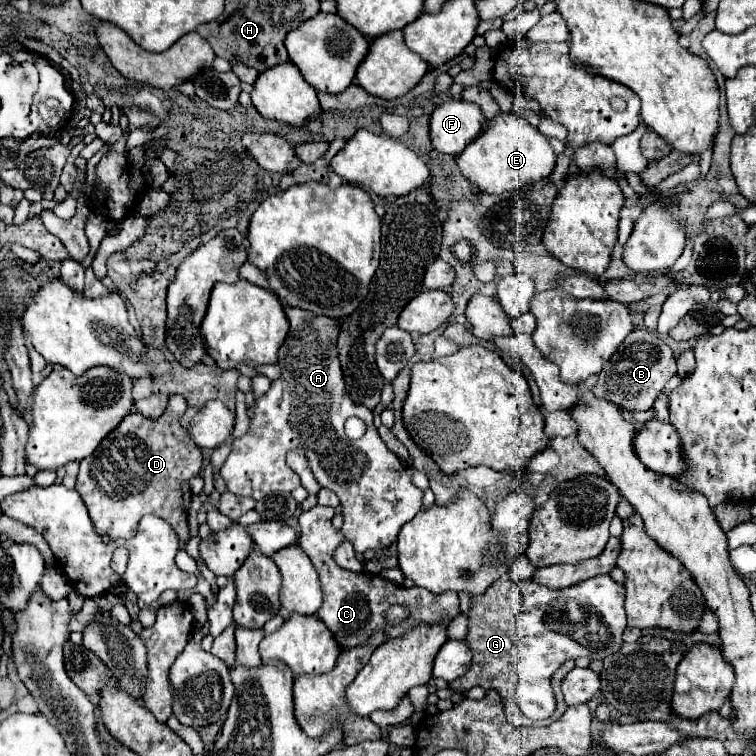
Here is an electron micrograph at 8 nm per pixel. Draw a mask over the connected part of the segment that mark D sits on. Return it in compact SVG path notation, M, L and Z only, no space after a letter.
M173 395L159 419L129 413L121 425L101 441L93 455L81 461L75 489L83 497L99 535L109 535L111 539L131 539L139 519L153 513L171 523L181 543L189 541L191 535L185 503L191 495L189 479L201 471L201 451L179 425L185 409L185 399Z

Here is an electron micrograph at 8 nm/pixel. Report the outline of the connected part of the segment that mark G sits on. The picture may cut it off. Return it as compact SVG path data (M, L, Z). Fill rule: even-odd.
M505 577L499 579L499 581L495 581L483 595L473 597L473 607L469 611L471 625L469 625L469 633L465 637L467 643L469 643L469 647L471 647L471 651L473 651L473 663L471 663L471 669L463 677L451 681L449 687L453 691L469 691L471 687L477 687L477 685L483 687L483 689L497 689L499 695L505 701L507 719L513 725L517 725L517 727L521 727L521 725L529 725L529 727L531 725L549 725L549 723L557 721L565 713L565 709L567 709L567 705L563 701L563 695L559 691L559 685L561 685L563 675L569 673L575 667L575 663L567 661L559 669L559 673L553 675L553 693L557 697L557 709L555 709L555 713L549 719L541 721L541 723L533 723L531 719L527 719L523 715L523 711L519 711L519 705L517 705L517 699L515 699L515 689L517 689L517 683L519 683L519 677L517 677L517 653L519 653L517 613L521 611L521 607L523 607L523 595L521 595L517 583L513 583L511 579L505 579Z

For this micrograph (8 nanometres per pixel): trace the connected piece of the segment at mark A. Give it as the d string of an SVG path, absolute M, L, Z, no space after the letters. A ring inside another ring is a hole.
M283 305L285 315L291 323L287 339L279 347L279 369L281 377L271 381L271 389L255 401L255 417L251 419L249 431L233 441L233 451L221 467L221 477L227 483L227 489L235 495L251 497L255 501L263 499L269 493L291 493L300 486L298 475L285 463L285 455L292 448L305 447L311 471L317 477L319 485L337 493L343 507L343 535L353 543L357 553L365 553L369 549L385 549L389 547L405 521L411 521L415 513L423 505L423 491L413 485L413 467L405 467L399 457L381 441L377 427L373 425L373 413L355 403L347 389L337 353L337 337L339 337L339 321L331 317L321 317L311 311L303 311L299 307ZM349 417L359 417L367 423L367 433L359 441L349 441L345 437L343 425Z

